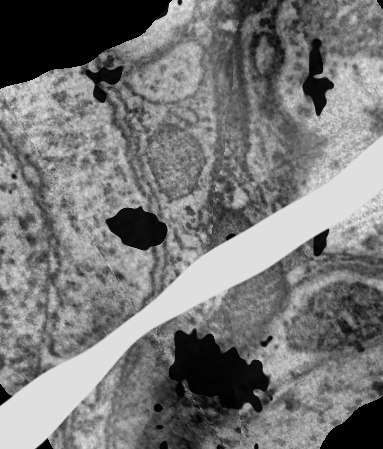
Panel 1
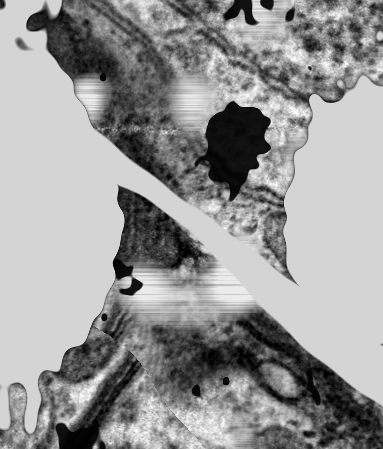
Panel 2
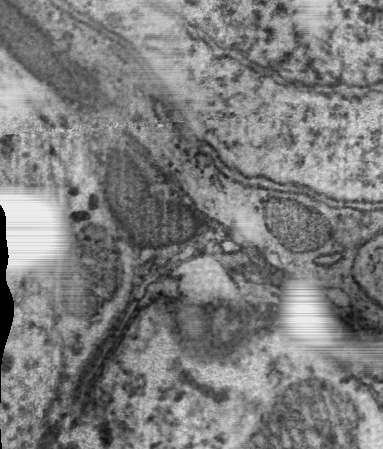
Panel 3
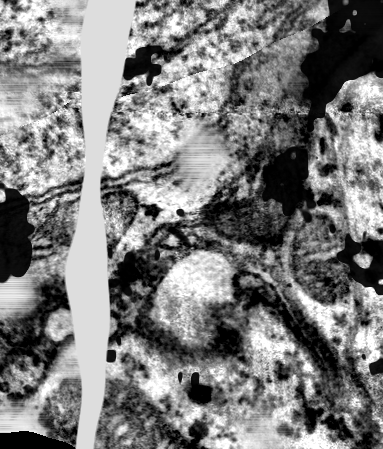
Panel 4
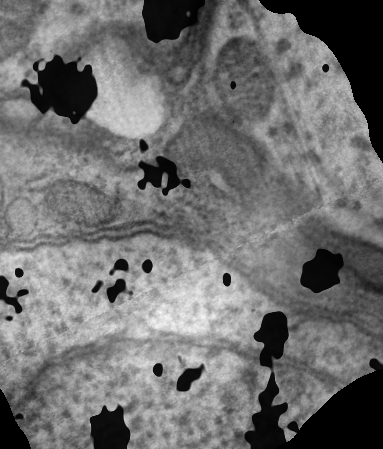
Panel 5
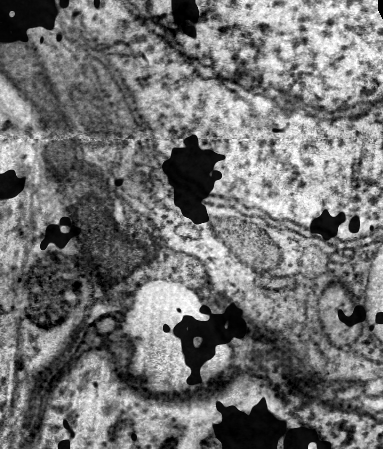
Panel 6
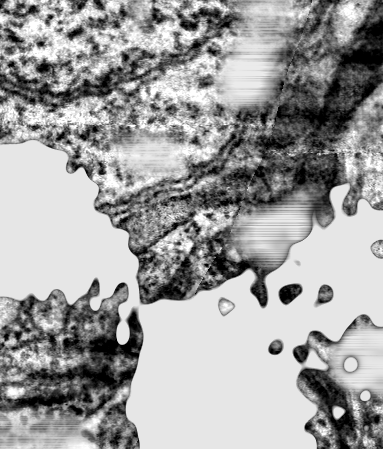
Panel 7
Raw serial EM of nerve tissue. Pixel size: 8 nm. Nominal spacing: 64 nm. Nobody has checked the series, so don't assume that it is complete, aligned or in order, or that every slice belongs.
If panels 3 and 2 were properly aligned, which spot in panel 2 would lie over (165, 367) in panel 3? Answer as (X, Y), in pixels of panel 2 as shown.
(150, 437)

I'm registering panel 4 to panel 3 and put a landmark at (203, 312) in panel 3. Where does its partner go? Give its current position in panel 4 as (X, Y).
(202, 303)

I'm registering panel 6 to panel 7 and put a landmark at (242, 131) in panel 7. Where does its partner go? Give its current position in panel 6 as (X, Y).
(146, 145)

